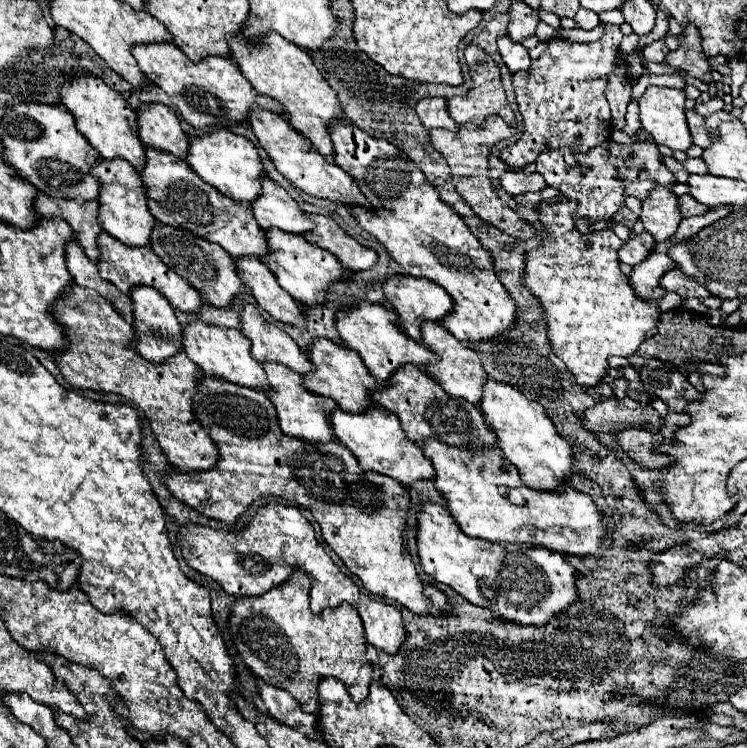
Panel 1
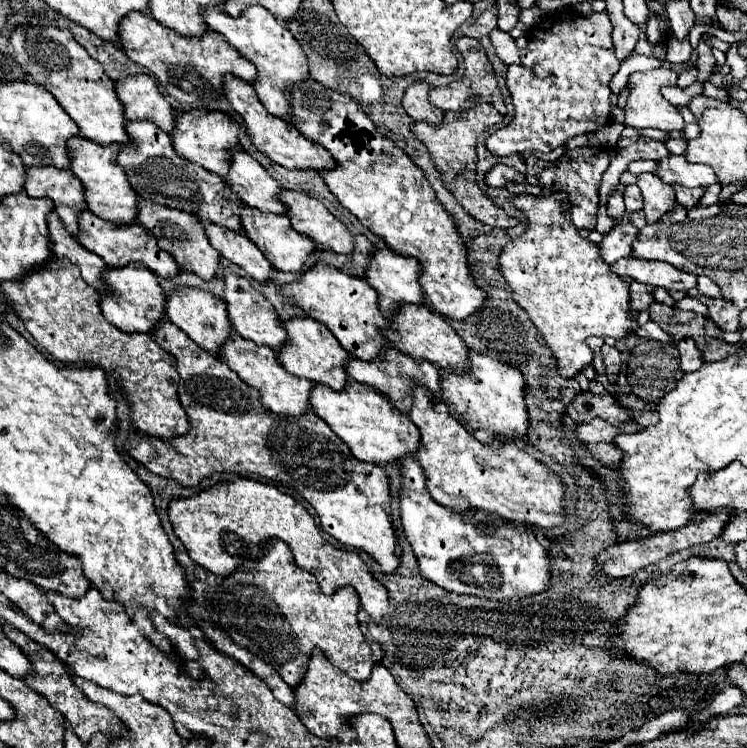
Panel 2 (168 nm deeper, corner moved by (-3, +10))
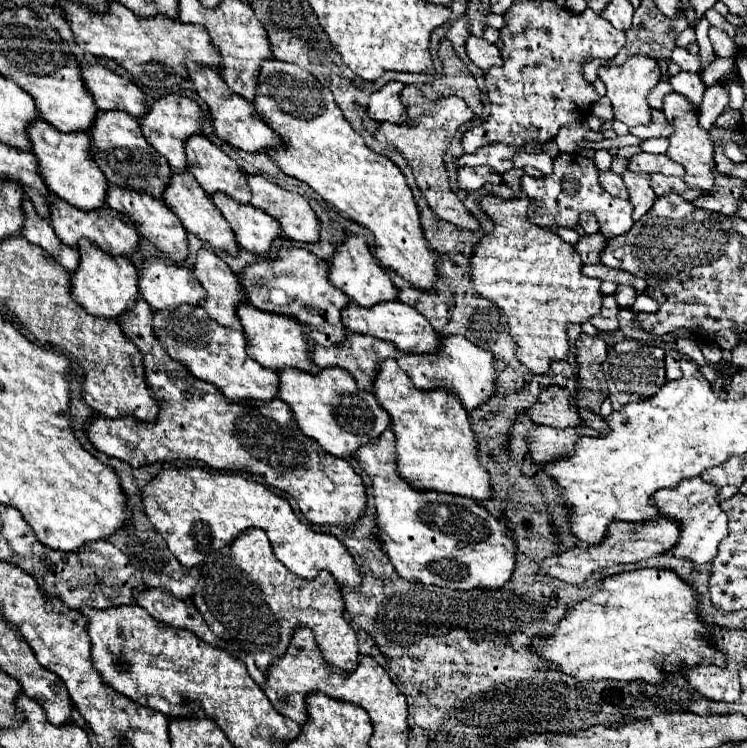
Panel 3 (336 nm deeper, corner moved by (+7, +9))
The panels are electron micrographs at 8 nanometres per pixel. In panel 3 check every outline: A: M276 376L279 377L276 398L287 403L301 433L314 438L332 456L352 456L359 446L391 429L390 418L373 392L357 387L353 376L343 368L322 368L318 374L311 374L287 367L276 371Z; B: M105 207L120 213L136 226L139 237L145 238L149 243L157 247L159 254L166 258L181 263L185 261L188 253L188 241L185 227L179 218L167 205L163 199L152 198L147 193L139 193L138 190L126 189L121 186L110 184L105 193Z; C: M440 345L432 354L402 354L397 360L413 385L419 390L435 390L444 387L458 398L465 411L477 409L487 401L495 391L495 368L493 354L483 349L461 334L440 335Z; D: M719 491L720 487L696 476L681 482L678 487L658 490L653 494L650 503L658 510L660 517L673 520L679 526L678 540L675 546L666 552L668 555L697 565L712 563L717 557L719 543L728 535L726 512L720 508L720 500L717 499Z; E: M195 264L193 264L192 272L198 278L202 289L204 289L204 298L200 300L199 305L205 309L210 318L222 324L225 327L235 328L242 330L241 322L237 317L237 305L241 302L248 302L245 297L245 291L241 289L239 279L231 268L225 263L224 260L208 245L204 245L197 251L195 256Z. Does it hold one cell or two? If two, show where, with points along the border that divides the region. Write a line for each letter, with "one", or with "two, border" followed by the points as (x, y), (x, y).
A: one
B: one
C: one
D: one
E: one

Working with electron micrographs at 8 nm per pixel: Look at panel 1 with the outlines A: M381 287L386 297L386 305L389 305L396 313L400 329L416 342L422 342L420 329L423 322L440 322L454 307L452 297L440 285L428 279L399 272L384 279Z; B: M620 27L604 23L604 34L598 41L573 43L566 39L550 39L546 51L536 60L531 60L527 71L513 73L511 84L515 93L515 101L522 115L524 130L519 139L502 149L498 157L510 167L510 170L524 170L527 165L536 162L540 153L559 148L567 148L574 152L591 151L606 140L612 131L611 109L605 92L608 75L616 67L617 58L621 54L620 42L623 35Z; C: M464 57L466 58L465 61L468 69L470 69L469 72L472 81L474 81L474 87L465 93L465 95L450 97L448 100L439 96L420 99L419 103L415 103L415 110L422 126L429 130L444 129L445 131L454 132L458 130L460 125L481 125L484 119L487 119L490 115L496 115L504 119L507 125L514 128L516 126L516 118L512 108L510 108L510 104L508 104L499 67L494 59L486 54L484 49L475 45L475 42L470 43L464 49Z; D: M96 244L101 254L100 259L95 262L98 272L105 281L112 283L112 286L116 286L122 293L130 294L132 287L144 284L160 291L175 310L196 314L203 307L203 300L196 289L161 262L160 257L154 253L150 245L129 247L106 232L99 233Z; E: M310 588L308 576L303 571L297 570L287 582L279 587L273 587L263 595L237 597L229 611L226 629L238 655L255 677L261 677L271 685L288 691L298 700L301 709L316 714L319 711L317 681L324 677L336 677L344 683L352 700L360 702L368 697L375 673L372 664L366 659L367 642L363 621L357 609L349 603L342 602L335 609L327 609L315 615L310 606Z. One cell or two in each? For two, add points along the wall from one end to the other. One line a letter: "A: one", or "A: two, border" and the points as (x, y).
A: one
B: one
C: two, border (447, 100), (447, 114), (459, 125)
D: one
E: one

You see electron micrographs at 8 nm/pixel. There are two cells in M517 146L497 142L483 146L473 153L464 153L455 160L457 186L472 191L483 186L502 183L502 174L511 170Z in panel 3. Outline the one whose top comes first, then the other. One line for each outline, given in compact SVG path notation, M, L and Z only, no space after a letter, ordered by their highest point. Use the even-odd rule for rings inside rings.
M497 142L483 146L473 153L464 153L455 160L457 168L475 167L486 165L492 168L499 175L511 170L513 165L513 155L518 151L517 146Z
M486 165L458 168L457 170L457 186L461 190L472 191L499 183L502 183L502 176L494 169L487 168Z

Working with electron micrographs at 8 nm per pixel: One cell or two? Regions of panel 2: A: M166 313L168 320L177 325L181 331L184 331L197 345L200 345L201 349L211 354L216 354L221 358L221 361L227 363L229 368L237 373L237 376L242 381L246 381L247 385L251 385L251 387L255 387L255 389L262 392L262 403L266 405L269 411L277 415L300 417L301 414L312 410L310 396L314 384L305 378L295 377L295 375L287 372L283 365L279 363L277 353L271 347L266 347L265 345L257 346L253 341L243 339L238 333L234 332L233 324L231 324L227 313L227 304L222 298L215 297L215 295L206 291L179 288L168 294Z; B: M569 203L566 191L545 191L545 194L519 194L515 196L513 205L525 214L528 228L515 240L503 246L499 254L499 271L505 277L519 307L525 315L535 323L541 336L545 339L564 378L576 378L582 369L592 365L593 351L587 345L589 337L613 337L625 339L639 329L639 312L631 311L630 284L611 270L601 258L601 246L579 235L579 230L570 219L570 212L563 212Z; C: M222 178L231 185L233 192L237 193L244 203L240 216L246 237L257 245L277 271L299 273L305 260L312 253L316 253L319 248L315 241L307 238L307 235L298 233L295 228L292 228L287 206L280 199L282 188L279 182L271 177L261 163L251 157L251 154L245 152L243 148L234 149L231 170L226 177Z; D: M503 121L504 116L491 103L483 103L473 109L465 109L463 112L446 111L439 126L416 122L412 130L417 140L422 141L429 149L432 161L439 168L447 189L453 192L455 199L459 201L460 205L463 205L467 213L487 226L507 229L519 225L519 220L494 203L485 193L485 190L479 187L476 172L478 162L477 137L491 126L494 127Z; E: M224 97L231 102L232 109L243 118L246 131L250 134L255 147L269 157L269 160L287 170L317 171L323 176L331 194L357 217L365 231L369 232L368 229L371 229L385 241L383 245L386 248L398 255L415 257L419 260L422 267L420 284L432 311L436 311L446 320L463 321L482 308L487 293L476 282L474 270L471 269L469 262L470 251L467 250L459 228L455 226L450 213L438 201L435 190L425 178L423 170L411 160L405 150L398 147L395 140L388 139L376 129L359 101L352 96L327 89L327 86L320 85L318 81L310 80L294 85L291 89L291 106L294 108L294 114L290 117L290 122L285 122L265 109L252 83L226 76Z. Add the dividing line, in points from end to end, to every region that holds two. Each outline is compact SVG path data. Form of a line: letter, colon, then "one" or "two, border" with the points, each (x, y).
A: two, border (233, 331), (231, 337), (216, 354)
B: one
C: two, border (244, 205), (254, 206), (263, 212), (287, 214)
D: one
E: two, border (289, 123), (307, 138), (321, 145), (334, 160), (333, 168), (319, 173)

